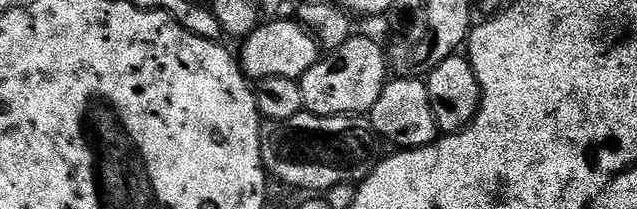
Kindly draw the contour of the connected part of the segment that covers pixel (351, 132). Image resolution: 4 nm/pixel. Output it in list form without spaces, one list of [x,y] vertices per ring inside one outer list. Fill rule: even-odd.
[[[304,111],[293,115],[293,119],[264,120],[259,126],[259,135],[264,169],[270,176],[283,180],[287,187],[296,185],[299,189],[326,191],[337,187],[337,183],[358,183],[364,181],[381,160],[381,152],[379,153],[381,138],[376,135],[370,120],[363,115],[318,117]]]

